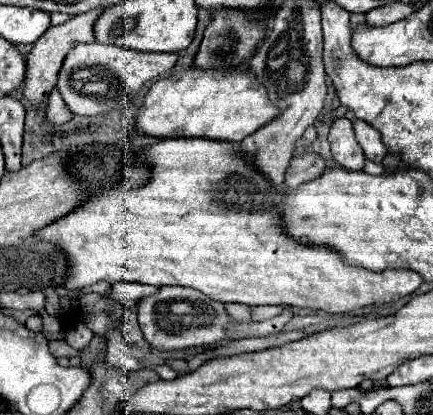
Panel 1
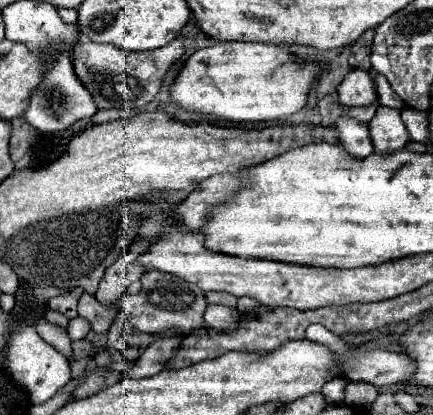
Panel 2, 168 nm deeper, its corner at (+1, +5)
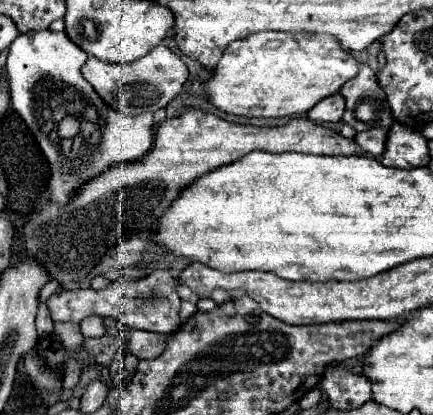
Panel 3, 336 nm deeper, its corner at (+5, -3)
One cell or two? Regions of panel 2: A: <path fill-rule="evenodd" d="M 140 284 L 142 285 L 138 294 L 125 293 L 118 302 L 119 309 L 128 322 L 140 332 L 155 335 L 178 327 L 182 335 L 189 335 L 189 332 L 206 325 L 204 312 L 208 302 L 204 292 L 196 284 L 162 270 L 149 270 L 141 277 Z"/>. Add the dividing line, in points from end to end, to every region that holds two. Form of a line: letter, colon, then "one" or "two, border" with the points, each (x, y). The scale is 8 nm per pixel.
A: one

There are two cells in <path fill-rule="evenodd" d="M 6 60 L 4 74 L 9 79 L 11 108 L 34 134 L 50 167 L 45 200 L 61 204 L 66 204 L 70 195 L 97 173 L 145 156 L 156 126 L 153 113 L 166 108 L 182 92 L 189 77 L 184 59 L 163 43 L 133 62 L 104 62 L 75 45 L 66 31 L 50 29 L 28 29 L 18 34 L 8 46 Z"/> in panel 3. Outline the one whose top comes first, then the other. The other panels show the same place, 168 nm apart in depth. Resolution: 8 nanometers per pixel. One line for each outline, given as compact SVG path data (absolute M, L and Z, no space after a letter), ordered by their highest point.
M28 29L18 34L8 46L4 74L9 79L11 108L25 121L48 160L50 180L45 200L61 204L66 204L70 195L97 173L113 165L133 162L145 156L151 148L156 126L153 113L144 112L131 116L110 108L81 75L87 58L87 52L73 43L66 31Z
M161 43L152 52L133 62L104 62L88 55L81 75L110 108L126 115L138 116L144 112L154 113L160 108L166 108L182 92L189 72L184 59Z

